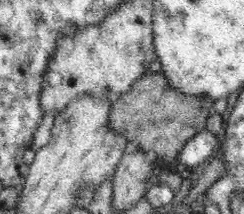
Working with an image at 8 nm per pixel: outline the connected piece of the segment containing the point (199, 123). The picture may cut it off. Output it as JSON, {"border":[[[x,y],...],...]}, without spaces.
{"border":[[[148,71],[113,102],[108,124],[116,134],[126,134],[129,143],[137,142],[138,150],[154,151],[156,157],[168,162],[181,152],[188,139],[205,129],[214,102],[208,96],[190,96],[174,90],[163,71]]]}

